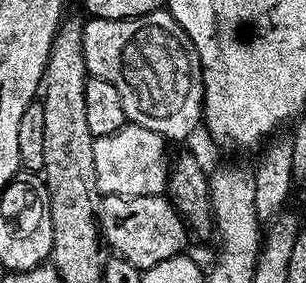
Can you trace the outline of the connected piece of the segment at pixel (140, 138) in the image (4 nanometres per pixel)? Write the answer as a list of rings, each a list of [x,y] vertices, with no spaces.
[[[127,124],[112,136],[95,138],[96,184],[99,195],[152,196],[166,194],[166,181],[170,178],[171,159],[166,159],[167,139],[160,137],[152,128]]]

